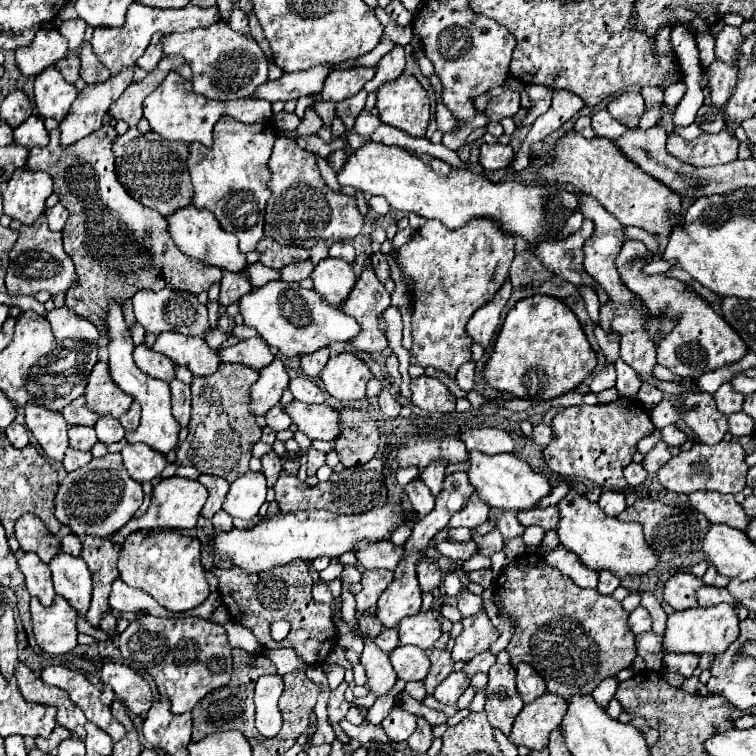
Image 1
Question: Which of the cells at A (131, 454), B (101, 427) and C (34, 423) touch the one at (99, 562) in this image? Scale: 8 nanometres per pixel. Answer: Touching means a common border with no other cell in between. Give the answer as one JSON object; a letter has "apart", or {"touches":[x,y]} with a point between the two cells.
{"A":"apart","B":"apart","C":"apart"}

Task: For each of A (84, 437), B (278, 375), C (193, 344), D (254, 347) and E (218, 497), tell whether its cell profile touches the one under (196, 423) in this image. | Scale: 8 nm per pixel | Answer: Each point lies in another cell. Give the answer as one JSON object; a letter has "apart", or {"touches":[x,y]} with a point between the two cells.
{"A":"apart","B":{"touches":[249,396]},"C":{"touches":[209,374]},"D":{"touches":[242,364]},"E":{"touches":[217,474]}}

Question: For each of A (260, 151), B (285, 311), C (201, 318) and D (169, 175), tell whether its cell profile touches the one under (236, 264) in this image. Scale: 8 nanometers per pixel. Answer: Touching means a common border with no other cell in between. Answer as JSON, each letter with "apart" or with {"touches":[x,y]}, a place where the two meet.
{"A":{"touches":[221,226]},"B":"apart","C":"apart","D":{"touches":[178,208]}}

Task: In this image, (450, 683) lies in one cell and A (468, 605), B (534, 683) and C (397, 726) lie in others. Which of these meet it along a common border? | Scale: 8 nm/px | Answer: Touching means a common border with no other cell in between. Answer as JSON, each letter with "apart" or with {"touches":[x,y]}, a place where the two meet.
{"A":"apart","B":"apart","C":"apart"}

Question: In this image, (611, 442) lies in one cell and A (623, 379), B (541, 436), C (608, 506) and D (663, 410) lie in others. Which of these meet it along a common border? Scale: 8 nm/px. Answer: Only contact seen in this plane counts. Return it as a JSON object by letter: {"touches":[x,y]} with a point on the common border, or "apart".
{"A":{"touches":[627,396]},"B":{"touches":[552,439]},"C":{"touches":[614,490]},"D":{"touches":[652,421]}}

